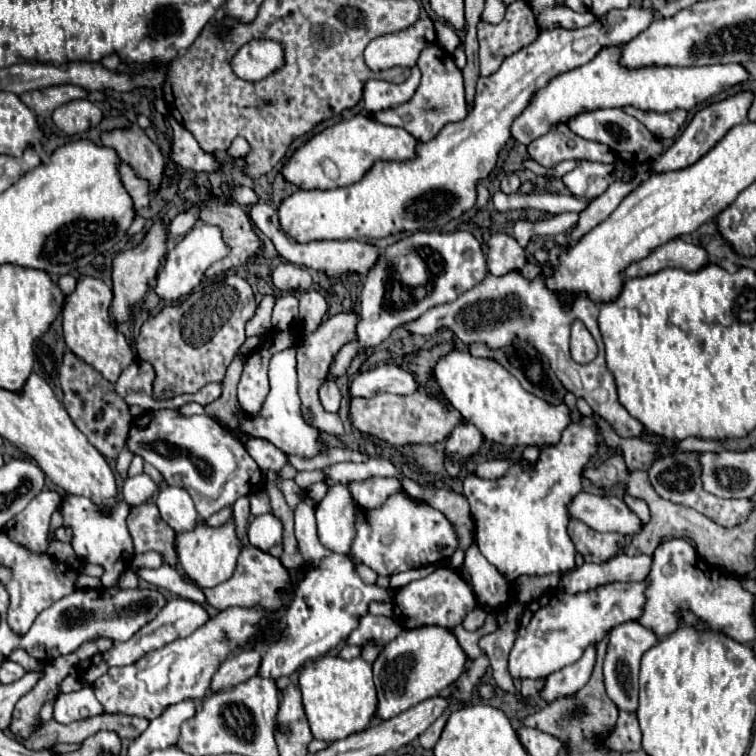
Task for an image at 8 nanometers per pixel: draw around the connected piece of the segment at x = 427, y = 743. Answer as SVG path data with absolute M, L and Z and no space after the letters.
M441 715L423 735L419 735L419 743L421 743L423 749L433 749L433 747L435 747L435 743L437 743L439 737L441 737L441 731L443 731L445 723L447 723L447 715Z

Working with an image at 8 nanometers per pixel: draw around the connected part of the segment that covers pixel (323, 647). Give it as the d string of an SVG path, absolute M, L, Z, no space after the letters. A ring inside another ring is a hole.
M299 503L295 509L295 537L299 541L301 555L307 565L303 581L299 581L295 597L285 611L285 629L279 641L267 645L263 653L263 663L259 675L267 679L277 679L281 675L291 675L303 663L323 657L329 649L337 647L349 633L359 625L359 619L367 615L369 603L391 603L395 591L383 589L379 585L365 585L359 575L355 575L353 561L347 555L327 551L317 537L315 509L307 503Z

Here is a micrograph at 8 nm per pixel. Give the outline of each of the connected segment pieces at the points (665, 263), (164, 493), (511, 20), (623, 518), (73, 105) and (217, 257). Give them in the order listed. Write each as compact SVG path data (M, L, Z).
M671 239L663 245L659 245L657 249L653 249L647 257L631 263L623 271L623 277L631 279L631 277L653 275L667 267L681 267L685 271L697 271L707 263L711 263L711 261L701 247L697 247L693 243L685 243L683 239Z
M161 485L159 493L155 495L155 503L159 513L167 525L171 525L177 533L189 531L197 523L197 509L193 505L191 495L181 487Z
M515 1L507 7L505 19L499 25L491 25L487 21L481 21L477 25L477 39L479 39L479 59L481 59L481 75L493 75L499 65L505 61L505 57L513 55L515 51L527 47L529 43L533 43L539 35L539 29L535 25L535 17L531 7L525 1Z
M581 491L569 507L573 519L587 523L595 531L615 531L621 535L635 535L641 529L641 519L625 505L621 497L593 495Z
M75 99L53 111L53 123L67 135L89 131L101 121L101 109L89 99Z
M197 223L183 239L179 239L169 251L167 251L167 261L165 265L159 269L157 273L157 283L155 283L155 291L161 299L167 301L179 301L183 297L187 297L203 279L205 271L221 261L223 257L229 255L229 245L223 241L223 233L217 225L209 225L209 223Z

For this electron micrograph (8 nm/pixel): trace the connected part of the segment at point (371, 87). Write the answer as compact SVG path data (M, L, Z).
M417 67L411 69L411 77L403 83L387 83L387 81L379 81L379 79L369 79L365 83L363 89L363 101L365 101L365 109L369 113L387 109L387 107L395 107L399 103L405 103L407 99L413 97L415 89L419 87L419 79L421 73Z

